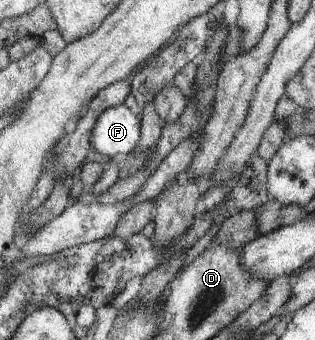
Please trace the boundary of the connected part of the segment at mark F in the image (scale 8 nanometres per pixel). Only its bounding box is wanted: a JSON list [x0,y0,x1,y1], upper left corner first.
[91,106,143,158]

